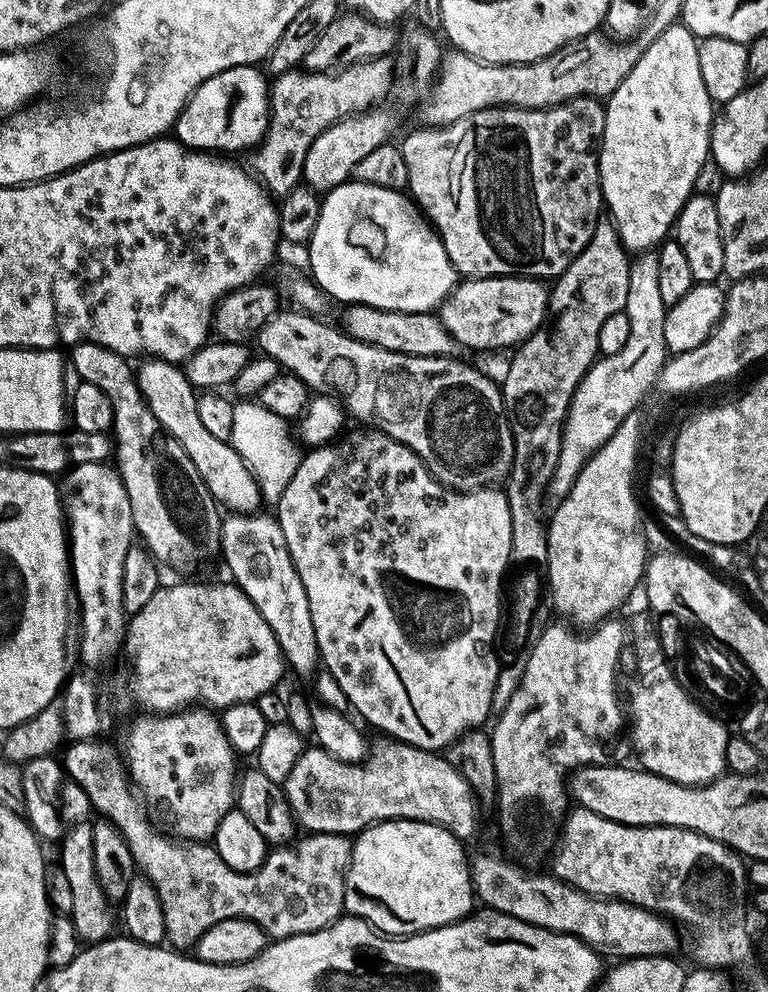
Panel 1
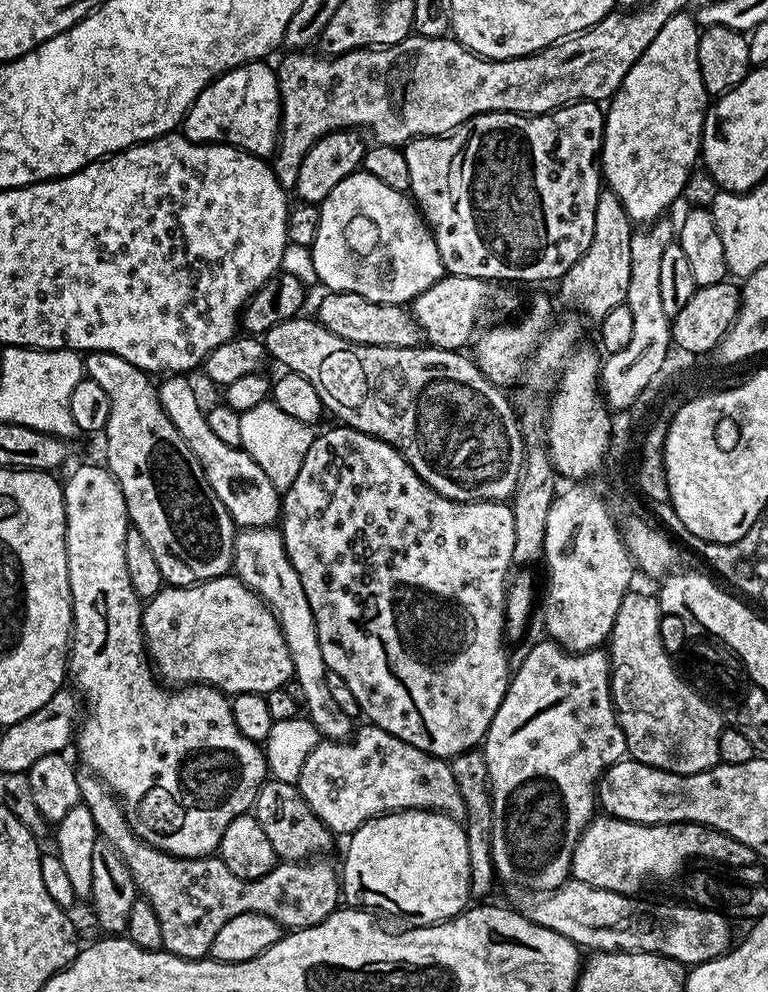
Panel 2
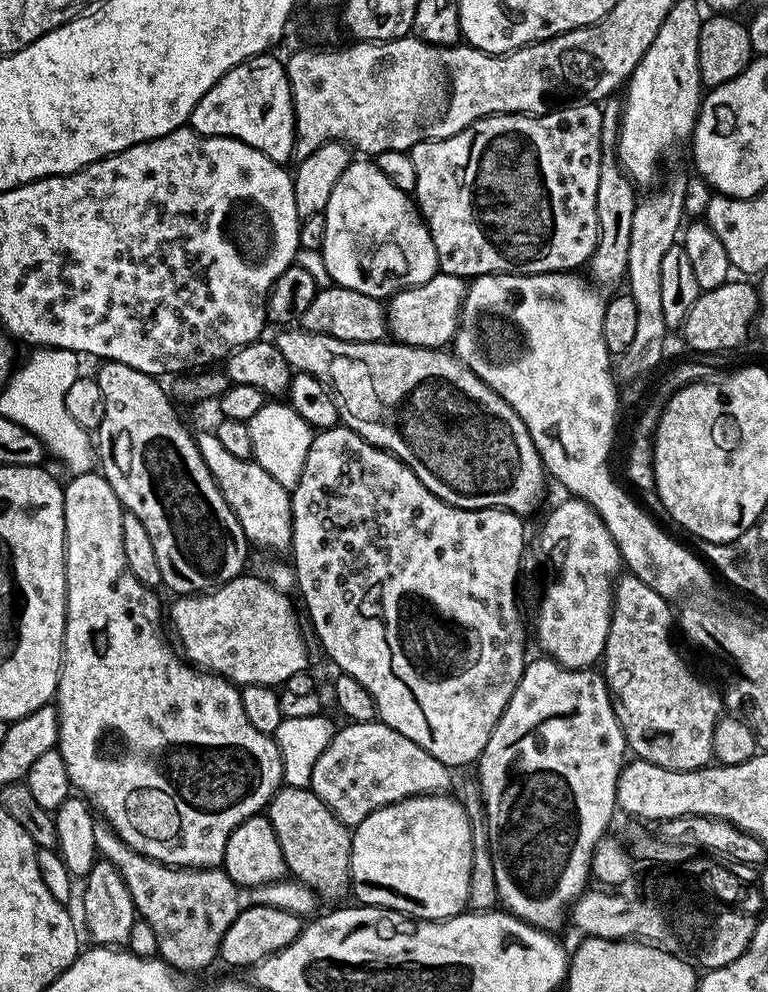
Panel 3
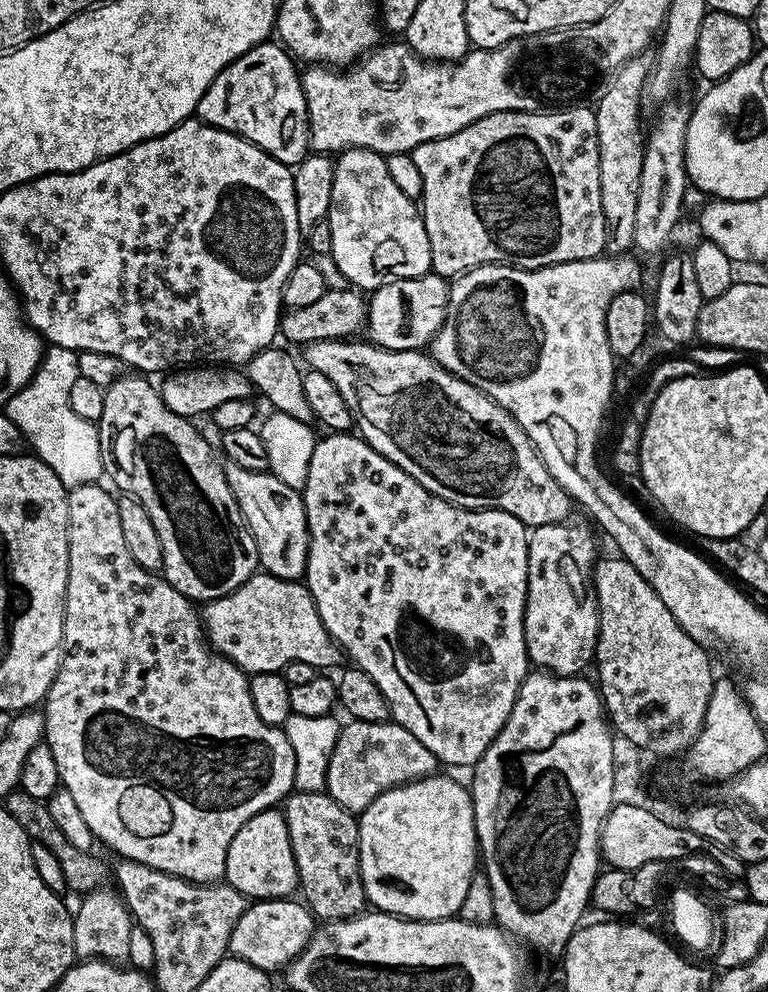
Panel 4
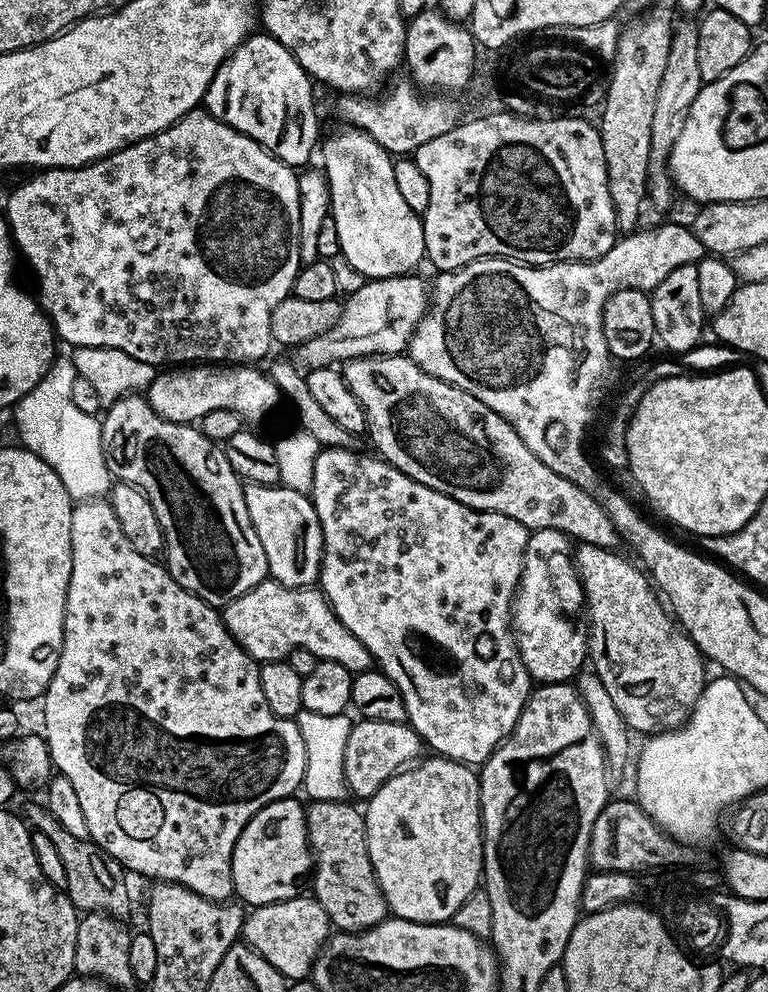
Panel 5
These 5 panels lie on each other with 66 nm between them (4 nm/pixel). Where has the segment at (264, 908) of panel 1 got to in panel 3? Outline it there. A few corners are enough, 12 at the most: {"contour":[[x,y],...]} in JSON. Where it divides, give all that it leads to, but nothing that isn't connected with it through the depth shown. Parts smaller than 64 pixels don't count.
{"contour":[[94,819],[97,853],[125,880],[159,959],[180,974],[217,963],[238,914],[301,918],[295,878],[247,888],[220,866],[177,868]]}

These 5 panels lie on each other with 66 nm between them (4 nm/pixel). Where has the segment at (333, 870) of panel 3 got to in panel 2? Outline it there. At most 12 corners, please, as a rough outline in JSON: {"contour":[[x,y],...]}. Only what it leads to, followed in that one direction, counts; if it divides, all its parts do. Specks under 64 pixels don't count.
{"contour":[[271,778],[254,815],[284,862],[319,857],[334,840],[296,784]]}

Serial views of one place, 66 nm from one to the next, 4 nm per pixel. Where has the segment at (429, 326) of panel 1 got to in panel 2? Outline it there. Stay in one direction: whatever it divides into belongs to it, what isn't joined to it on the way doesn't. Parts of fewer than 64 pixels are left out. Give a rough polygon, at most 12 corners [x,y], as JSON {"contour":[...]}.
{"contour":[[328,292],[314,312],[330,334],[383,348],[419,348],[403,304]]}

